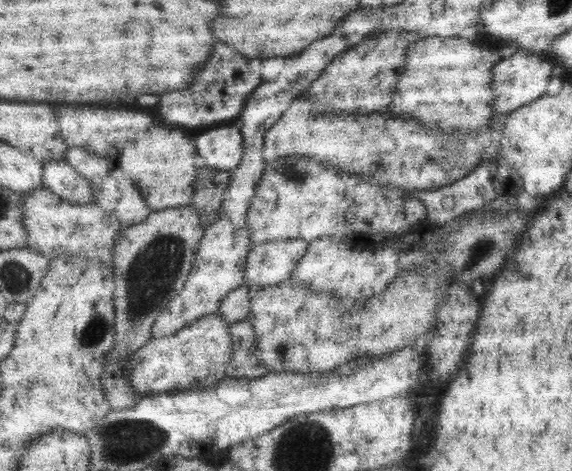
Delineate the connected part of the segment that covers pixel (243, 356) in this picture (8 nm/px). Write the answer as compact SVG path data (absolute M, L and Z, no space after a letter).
M240 320L231 325L233 341L232 359L226 369L226 376L255 378L268 375L271 371L262 364L256 354L256 338L250 320Z

